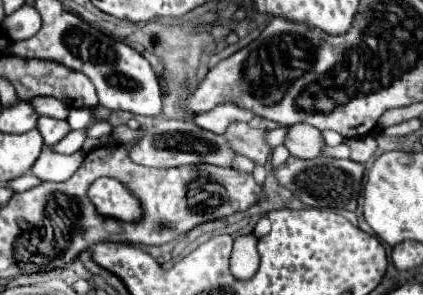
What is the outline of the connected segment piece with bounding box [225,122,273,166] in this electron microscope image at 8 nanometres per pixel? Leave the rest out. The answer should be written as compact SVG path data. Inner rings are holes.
M235 122L229 126L225 136L231 142L233 150L237 150L237 154L243 154L243 156L255 160L257 164L265 166L269 154L273 152L273 148L265 142L265 132L267 130L251 128L245 122Z

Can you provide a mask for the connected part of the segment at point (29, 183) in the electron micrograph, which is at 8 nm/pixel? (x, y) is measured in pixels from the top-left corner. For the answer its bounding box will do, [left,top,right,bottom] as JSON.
[9,174,41,192]

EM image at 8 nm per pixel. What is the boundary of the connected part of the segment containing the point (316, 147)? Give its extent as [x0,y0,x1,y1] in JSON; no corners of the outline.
[285,124,325,158]

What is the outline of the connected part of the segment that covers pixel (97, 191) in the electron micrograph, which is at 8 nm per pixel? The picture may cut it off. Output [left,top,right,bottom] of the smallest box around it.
[87,178,143,222]

